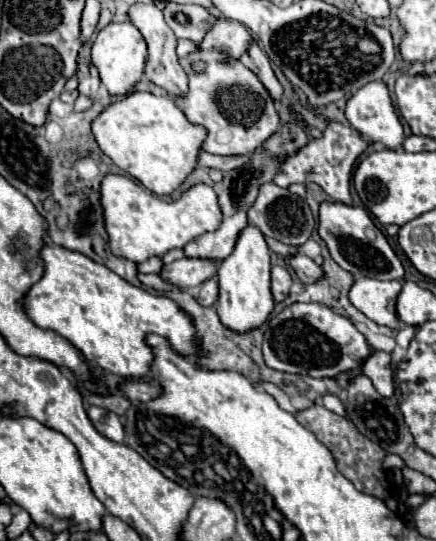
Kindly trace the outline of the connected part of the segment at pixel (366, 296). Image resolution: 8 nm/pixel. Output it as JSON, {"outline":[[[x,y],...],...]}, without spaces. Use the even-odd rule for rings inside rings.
{"outline":[[[358,278],[354,282],[354,288],[350,290],[350,302],[358,310],[362,310],[372,322],[398,330],[402,326],[396,314],[396,298],[400,290],[402,284],[396,280],[382,282],[382,280]]]}

